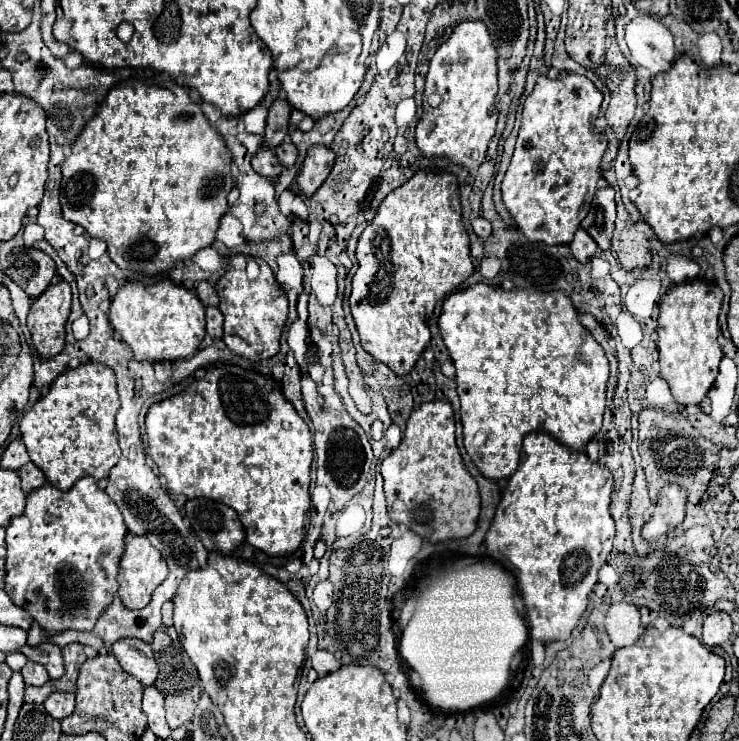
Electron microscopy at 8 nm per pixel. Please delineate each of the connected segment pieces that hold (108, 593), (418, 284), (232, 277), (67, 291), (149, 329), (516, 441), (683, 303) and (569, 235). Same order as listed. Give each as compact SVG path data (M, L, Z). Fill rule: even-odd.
M83 476L73 484L71 490L61 492L45 482L41 488L35 488L27 496L27 504L21 516L13 516L7 526L7 578L5 592L9 598L25 608L47 634L55 634L61 630L91 630L99 614L107 608L107 604L117 594L117 566L119 556L123 554L127 526L119 508L111 502L111 498L97 486L91 476Z
M417 172L411 180L407 180L403 186L395 188L379 206L373 222L363 230L363 234L359 236L359 242L357 242L357 262L359 262L359 270L355 272L353 276L353 292L351 292L351 298L349 298L349 304L351 304L351 314L353 314L353 320L355 320L355 326L359 330L359 336L361 336L361 346L379 362L383 362L385 366L389 366L397 376L407 376L415 362L421 358L421 354L425 352L425 348L429 346L431 342L431 336L429 336L429 326L427 324L427 310L429 306L435 306L439 300L445 298L445 294L451 294L453 290L457 290L467 278L469 274L473 272L473 262L471 262L471 256L469 256L469 236L461 224L461 204L459 204L459 188L457 188L457 178L453 174L427 174L427 172Z
M243 254L231 256L225 274L217 282L215 290L221 298L219 310L225 316L223 340L227 348L237 356L247 358L249 362L261 362L273 358L281 348L279 340L283 326L287 324L289 308L287 308L287 296L283 288L277 284L267 262Z
M65 280L53 282L31 304L27 326L37 352L55 356L65 346L65 322L71 312L71 288Z
M161 280L153 286L143 286L141 282L127 282L119 288L119 292L111 300L109 310L109 322L113 330L125 340L135 360L149 360L149 362L173 362L173 360L185 360L193 356L205 338L205 306L197 300L195 292L173 284L171 280Z
M475 284L467 290L453 292L445 300L439 330L457 368L455 382L461 398L465 450L485 478L509 478L519 464L523 438L531 432L545 432L571 452L579 452L601 430L609 360L601 344L581 326L577 310L563 292L545 294L529 288L505 292L487 284Z
M691 280L675 286L659 302L661 312L657 320L657 348L661 378L667 380L675 402L681 406L701 404L719 374L719 360L723 358L723 352L717 344L717 316L721 310L721 302L721 290L715 284L701 280Z
M565 72L557 80L539 76L523 104L521 128L501 194L507 212L531 242L569 244L585 218L607 148L605 134L595 130L601 102L603 94L589 78Z

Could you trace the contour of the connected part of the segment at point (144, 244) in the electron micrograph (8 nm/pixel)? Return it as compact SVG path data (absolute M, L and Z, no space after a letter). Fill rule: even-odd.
M153 72L153 78L147 80L131 80L119 86L113 86L107 94L107 100L103 102L99 114L87 122L83 132L79 134L79 140L71 146L71 154L65 158L61 164L63 170L63 180L61 180L61 208L63 216L77 224L83 226L85 232L91 238L99 238L107 244L107 254L109 258L119 266L135 272L143 272L145 276L157 276L161 272L171 270L173 266L187 262L193 258L195 252L211 246L215 242L217 228L221 224L223 214L229 210L227 204L227 194L233 188L233 174L231 174L231 154L227 152L227 146L223 144L223 138L211 128L209 120L201 112L201 106L191 102L187 90L179 84L175 84L167 74L163 72Z

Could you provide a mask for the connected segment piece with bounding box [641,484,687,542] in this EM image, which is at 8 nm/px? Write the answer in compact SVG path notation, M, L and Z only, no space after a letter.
M675 484L665 486L663 492L659 494L659 502L651 520L643 526L643 532L641 532L643 540L655 542L659 540L659 536L667 534L677 524L681 524L685 518L685 500L687 496L679 486Z

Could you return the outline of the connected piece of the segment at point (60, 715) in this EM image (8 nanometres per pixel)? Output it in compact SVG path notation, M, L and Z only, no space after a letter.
M51 692L49 694L49 698L43 702L43 706L45 706L45 710L53 716L53 718L57 718L57 720L63 720L65 716L69 716L71 712L73 712L73 708L75 708L75 694L71 694L71 692Z

